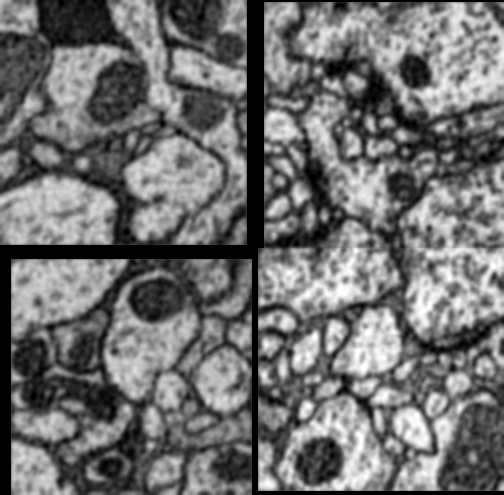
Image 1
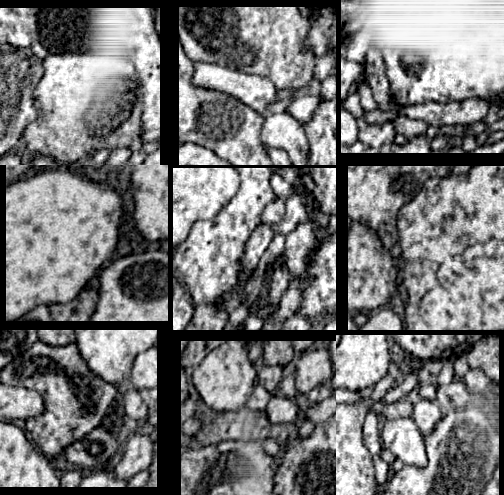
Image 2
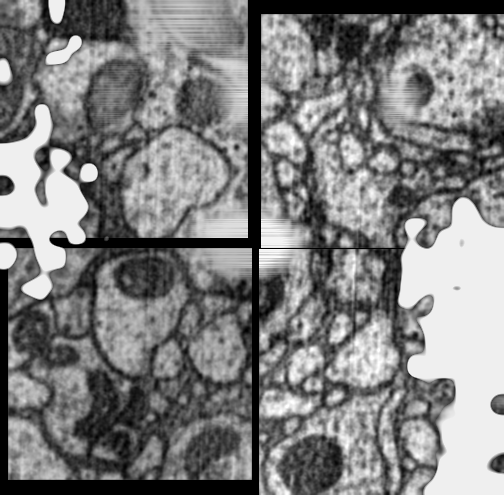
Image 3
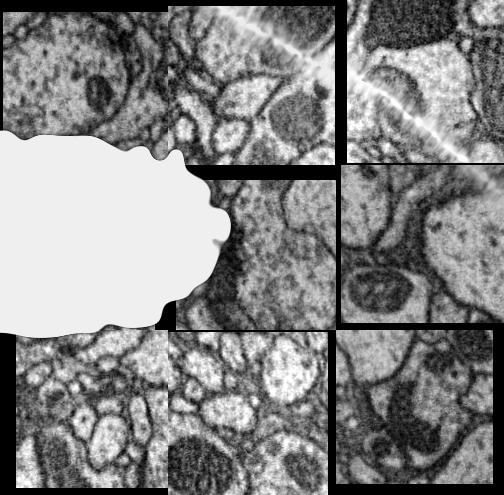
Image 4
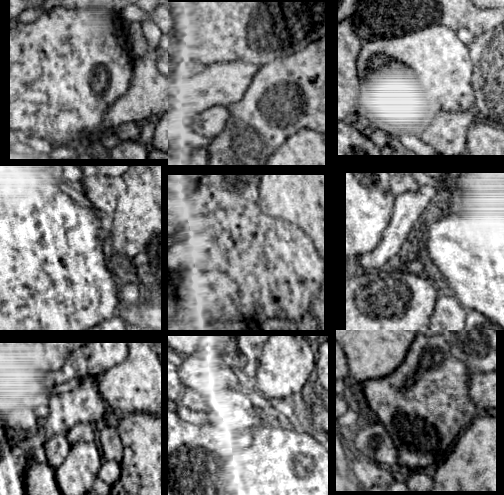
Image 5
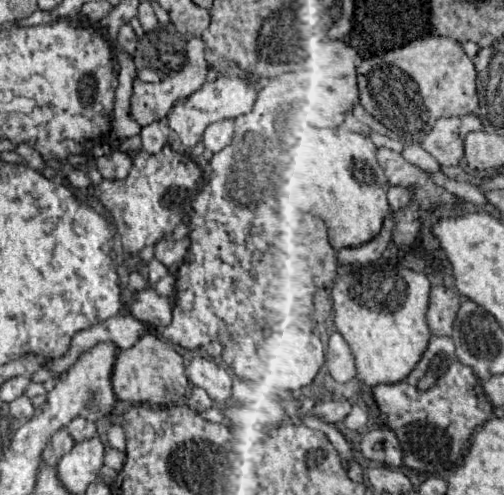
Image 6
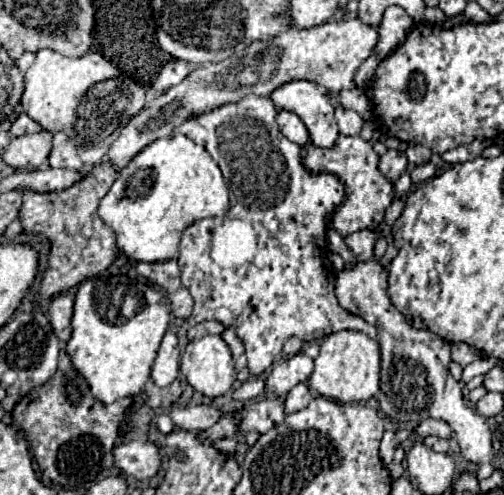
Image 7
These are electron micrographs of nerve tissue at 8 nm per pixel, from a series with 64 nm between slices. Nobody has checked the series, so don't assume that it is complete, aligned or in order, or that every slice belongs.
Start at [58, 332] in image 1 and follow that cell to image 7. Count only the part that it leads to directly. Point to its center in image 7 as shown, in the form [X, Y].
[60, 311]

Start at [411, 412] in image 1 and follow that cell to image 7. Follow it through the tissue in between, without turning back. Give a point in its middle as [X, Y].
[431, 473]

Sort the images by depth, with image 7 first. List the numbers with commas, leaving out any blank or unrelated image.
7, 6, 5, 4, 3, 2, 1

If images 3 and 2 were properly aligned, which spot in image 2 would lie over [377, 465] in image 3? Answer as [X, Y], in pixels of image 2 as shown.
[365, 469]

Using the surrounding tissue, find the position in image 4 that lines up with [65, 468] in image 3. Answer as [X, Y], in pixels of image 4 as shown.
[438, 475]

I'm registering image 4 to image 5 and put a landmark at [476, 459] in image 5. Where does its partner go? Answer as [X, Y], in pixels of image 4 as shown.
[478, 463]

